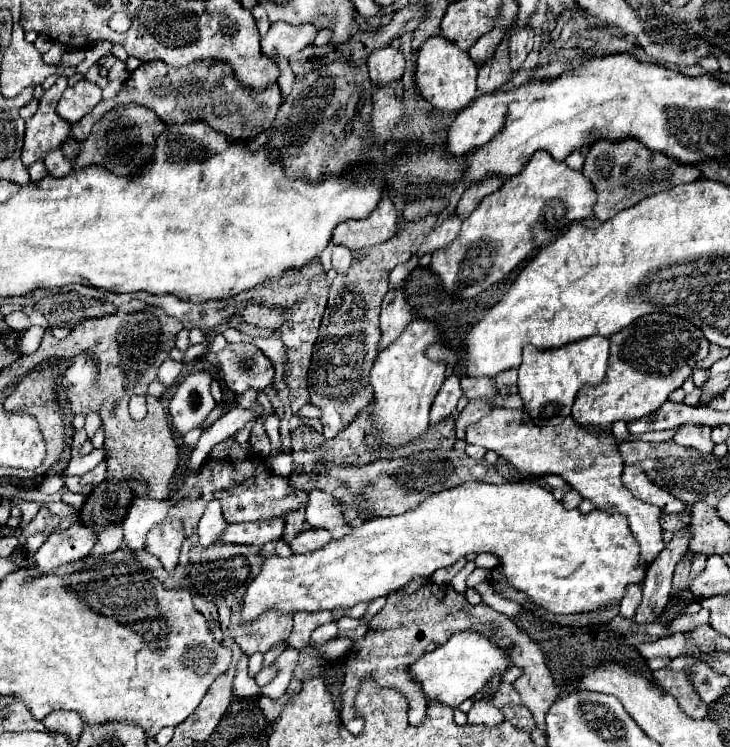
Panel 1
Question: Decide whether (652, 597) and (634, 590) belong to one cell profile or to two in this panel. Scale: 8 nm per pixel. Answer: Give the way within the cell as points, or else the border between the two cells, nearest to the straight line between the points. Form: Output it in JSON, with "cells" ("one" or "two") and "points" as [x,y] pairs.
{"cells":"two","points":[[632,619],[635,616],[637,607],[639,607],[642,599],[642,586]]}

